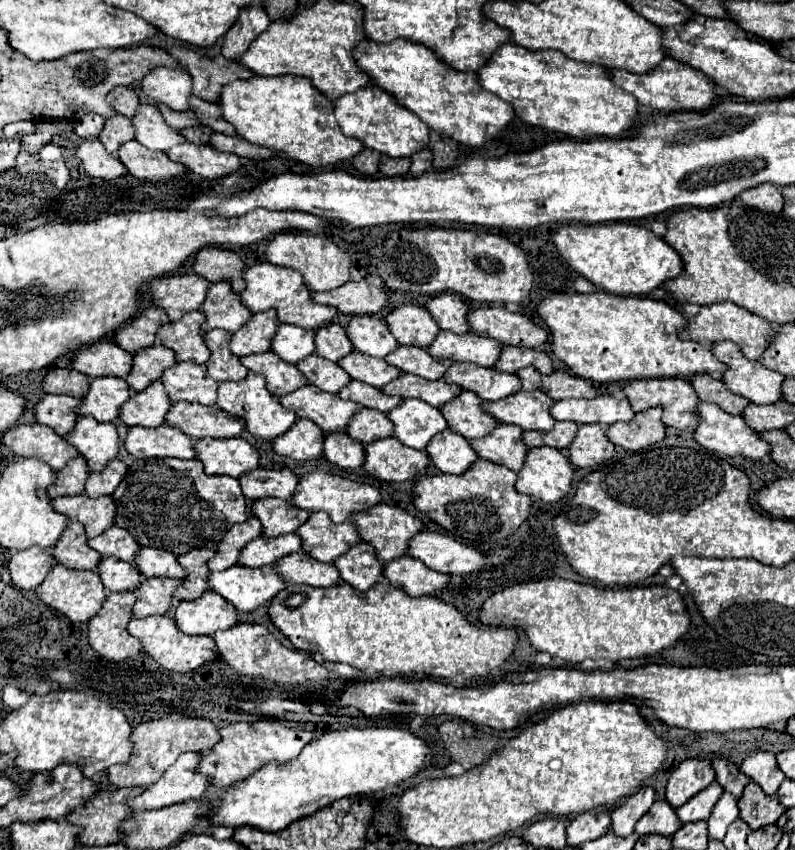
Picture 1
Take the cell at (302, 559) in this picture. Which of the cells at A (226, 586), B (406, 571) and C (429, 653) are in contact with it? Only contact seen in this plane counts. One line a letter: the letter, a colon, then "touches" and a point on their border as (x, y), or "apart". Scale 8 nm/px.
A: touches (279, 575)
B: apart
C: touches (313, 586)

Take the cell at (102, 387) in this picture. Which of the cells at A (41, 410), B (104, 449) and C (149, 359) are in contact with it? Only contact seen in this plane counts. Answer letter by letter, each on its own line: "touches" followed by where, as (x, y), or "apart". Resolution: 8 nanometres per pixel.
A: touches (76, 406)
B: touches (93, 417)
C: touches (127, 384)

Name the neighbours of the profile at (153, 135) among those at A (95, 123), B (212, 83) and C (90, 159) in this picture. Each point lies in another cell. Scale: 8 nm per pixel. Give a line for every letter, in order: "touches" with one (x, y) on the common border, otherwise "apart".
A: apart
B: apart
C: apart

